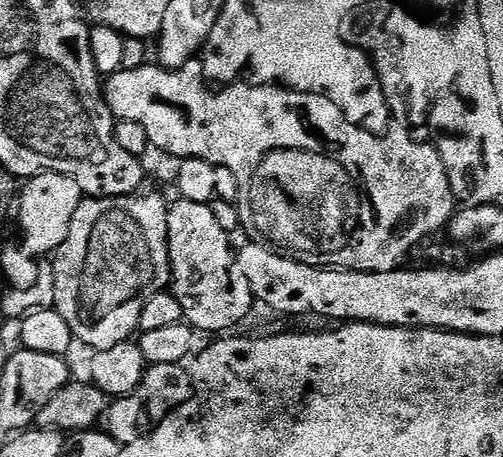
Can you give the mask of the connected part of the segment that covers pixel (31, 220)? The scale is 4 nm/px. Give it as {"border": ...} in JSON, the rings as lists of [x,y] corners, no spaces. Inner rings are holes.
{"border":[[[42,173],[30,178],[22,186],[21,196],[17,201],[17,217],[27,228],[26,248],[32,254],[51,253],[62,250],[63,244],[67,241],[77,218],[80,216],[79,204],[85,201],[83,188],[71,177],[60,173]]]}

